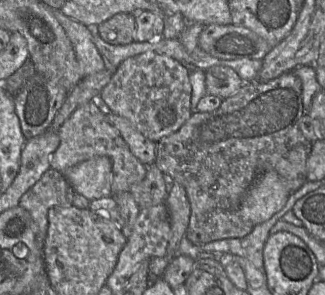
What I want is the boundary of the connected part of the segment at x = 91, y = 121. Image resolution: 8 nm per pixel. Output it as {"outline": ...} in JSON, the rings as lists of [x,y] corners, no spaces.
{"outline":[[[94,100],[79,106],[59,127],[60,144],[50,156],[50,167],[63,172],[83,161],[107,156],[112,161],[111,192],[117,194],[130,191],[131,187],[141,182],[147,172],[147,166],[139,161],[130,151],[120,132],[114,127],[107,116]]]}

